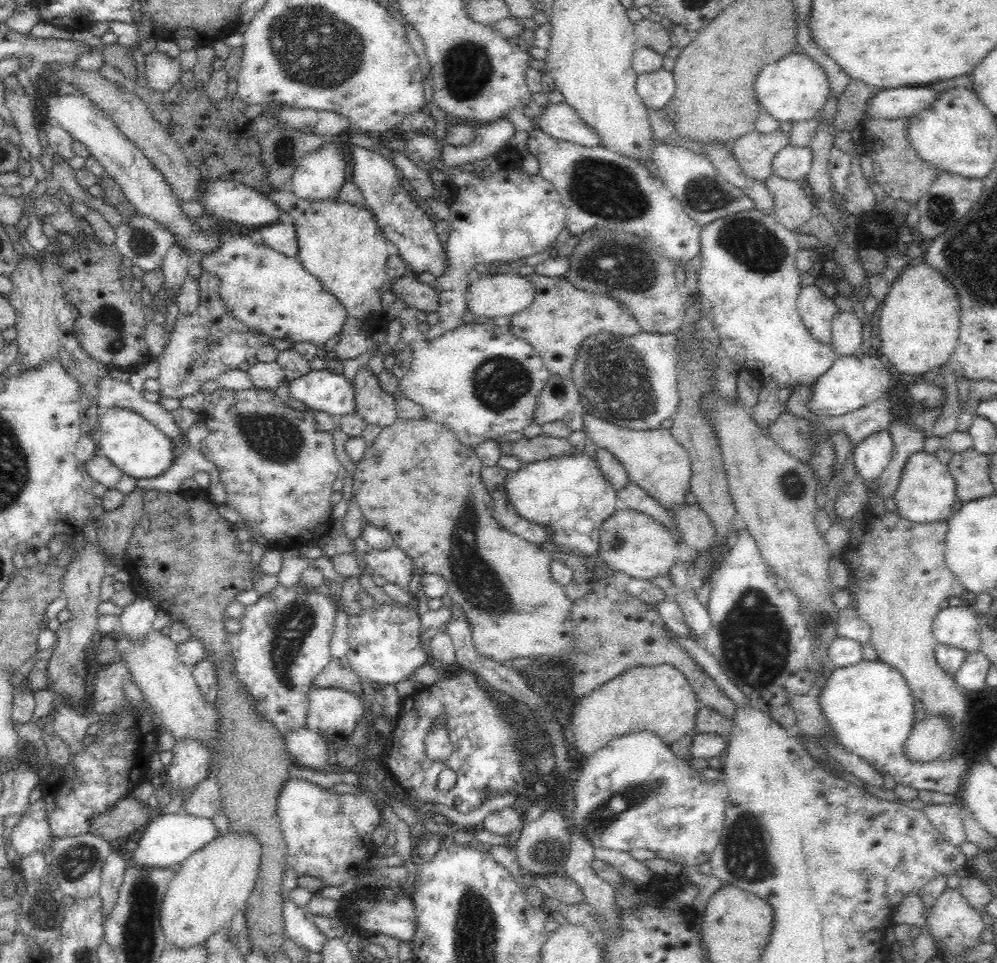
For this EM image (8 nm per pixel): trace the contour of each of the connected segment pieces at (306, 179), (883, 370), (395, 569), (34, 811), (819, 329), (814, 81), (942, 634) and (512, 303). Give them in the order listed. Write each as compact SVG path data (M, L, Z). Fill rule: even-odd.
M326 142L324 146L300 159L288 182L296 198L308 201L338 198L346 174L346 158L338 148L338 142Z
M864 352L846 357L838 355L832 366L810 384L810 395L805 405L810 413L818 416L848 414L880 398L892 386L893 379L879 356L866 355Z
M369 547L368 551L361 554L361 558L368 568L380 575L385 582L395 584L408 592L410 578L412 578L413 560L398 547L388 550L376 550Z
M39 801L29 806L29 811L13 827L9 839L19 860L22 860L32 853L42 851L51 835L47 809Z
M814 285L806 286L799 290L797 309L802 322L808 333L824 345L830 345L835 349L832 342L832 318L838 311L832 299Z
M791 53L764 66L754 82L754 97L761 109L778 123L794 124L815 119L824 107L830 88L824 69L812 57Z
M960 601L953 602L945 610L938 610L932 624L937 643L956 647L966 653L981 650L980 631L978 615Z
M483 272L475 277L467 294L469 312L488 318L512 316L524 310L534 298L534 288L526 277L514 273Z

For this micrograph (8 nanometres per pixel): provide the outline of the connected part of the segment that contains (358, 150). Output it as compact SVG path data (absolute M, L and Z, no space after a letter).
M349 144L348 150L354 164L351 181L364 195L365 204L373 212L386 240L398 246L398 255L408 263L411 273L431 272L436 277L440 276L447 257L436 237L435 221L408 197L406 189L400 184L401 173L396 170L392 160L387 154L356 144Z

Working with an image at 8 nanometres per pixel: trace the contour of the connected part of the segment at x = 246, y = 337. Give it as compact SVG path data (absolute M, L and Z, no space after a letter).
M203 271L199 277L200 302L194 314L177 316L168 346L159 356L159 394L163 398L186 398L199 391L208 380L216 380L227 370L237 369L265 344L270 337L256 335L228 314L218 292L218 277Z

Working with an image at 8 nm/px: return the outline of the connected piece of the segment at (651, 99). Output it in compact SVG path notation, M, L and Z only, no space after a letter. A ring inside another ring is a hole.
M660 67L658 70L637 75L635 87L648 109L659 110L670 102L675 82L672 73Z

